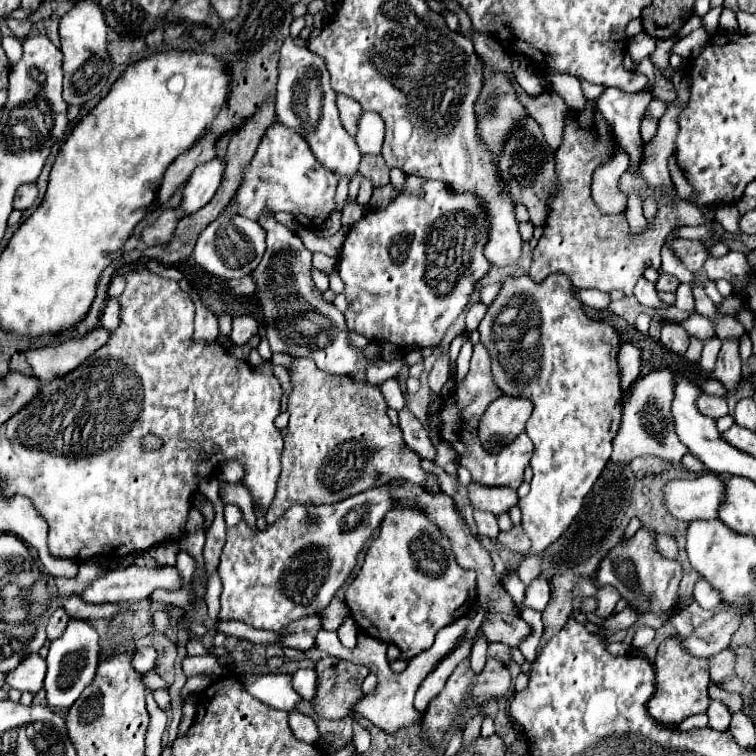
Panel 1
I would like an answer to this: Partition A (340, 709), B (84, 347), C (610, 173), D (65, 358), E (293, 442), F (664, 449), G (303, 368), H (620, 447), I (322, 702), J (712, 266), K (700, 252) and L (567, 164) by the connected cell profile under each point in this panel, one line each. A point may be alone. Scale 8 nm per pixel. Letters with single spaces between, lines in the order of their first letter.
A I
B D
C
E G
F H
J
K
L

